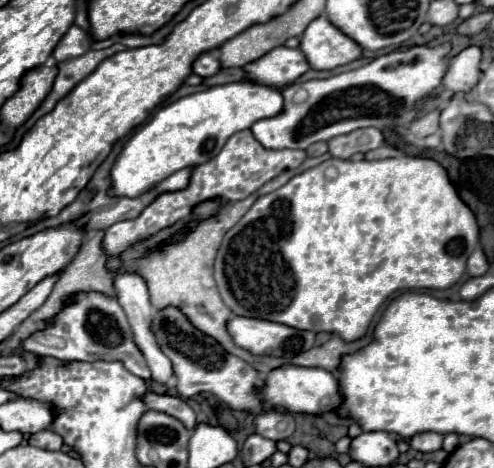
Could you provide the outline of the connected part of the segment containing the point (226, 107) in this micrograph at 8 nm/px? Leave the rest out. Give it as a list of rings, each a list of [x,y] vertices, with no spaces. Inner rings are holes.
[[[248,81],[208,87],[164,105],[140,127],[116,155],[110,169],[110,197],[140,197],[156,183],[184,167],[196,167],[216,157],[230,135],[250,129],[254,121],[274,117],[282,111],[282,93]]]

